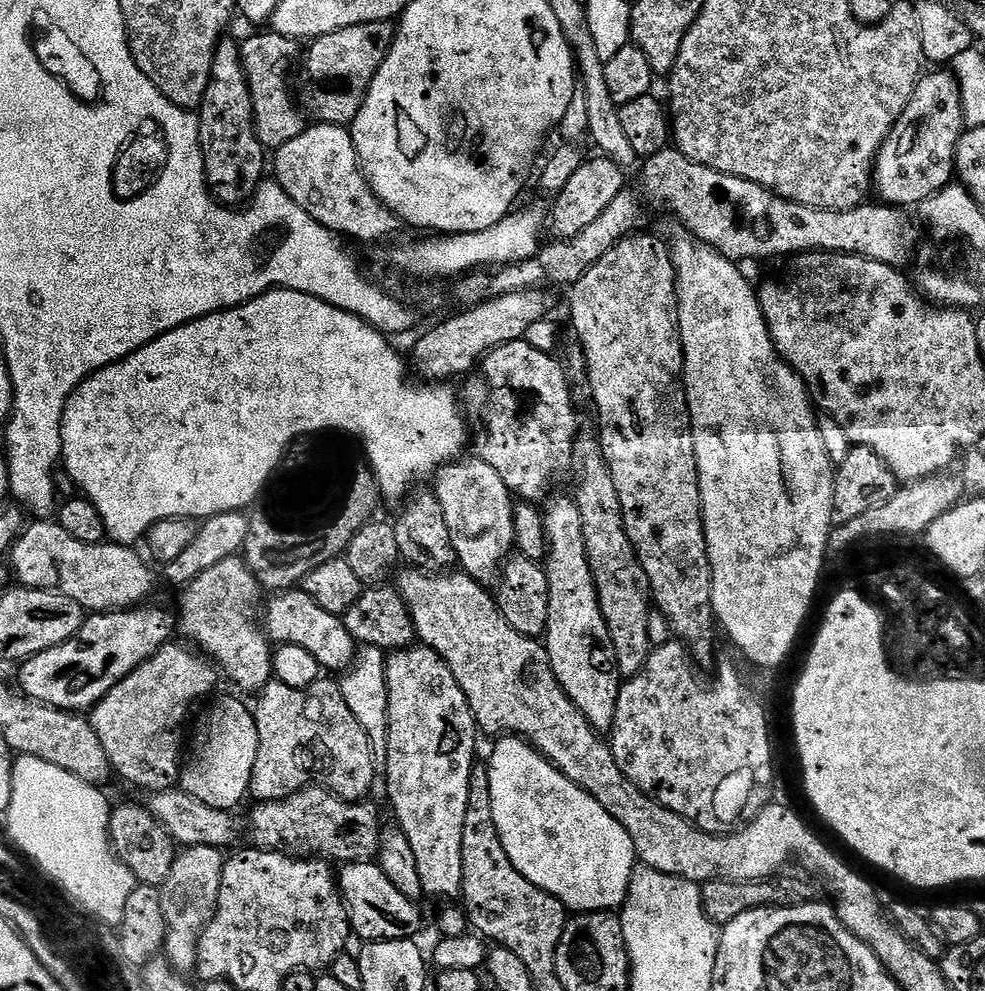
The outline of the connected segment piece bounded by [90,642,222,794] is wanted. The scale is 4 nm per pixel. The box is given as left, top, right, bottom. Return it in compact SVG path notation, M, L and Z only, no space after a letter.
M176 643L165 644L150 659L138 665L129 676L119 680L90 712L98 742L102 742L102 750L106 750L106 758L112 764L113 773L136 788L145 788L145 793L148 794L177 787L182 771L180 747L183 744L185 747L186 744L184 723L188 720L188 711L203 696L210 695L215 690L216 683L222 680L221 673L207 656L193 650L187 643Z

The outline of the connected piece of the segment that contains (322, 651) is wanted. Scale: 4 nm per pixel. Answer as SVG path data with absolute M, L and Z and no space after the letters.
M303 590L281 591L271 598L268 609L262 612L262 627L273 645L302 646L302 650L314 654L321 669L328 671L329 668L337 674L352 668L358 645L354 638L350 638L341 617L330 614L330 610L322 610L322 606L318 606L318 602Z

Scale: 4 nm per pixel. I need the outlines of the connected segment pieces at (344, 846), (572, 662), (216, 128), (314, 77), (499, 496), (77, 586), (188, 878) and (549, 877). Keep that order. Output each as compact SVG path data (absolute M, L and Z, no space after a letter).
M310 787L298 790L294 794L287 796L285 800L266 800L255 805L256 809L252 812L252 840L251 843L261 850L269 852L279 852L283 850L285 853L291 854L297 858L319 858L329 862L337 862L341 865L346 864L363 864L365 862L372 862L379 857L380 845L382 843L382 827L380 828L380 812L374 805L369 802L353 802L351 800L344 800L341 796L336 796L333 792L328 792L324 788Z
M549 495L542 504L547 544L544 569L550 594L547 626L542 633L542 643L548 651L549 664L562 690L596 733L608 734L612 731L614 714L618 710L618 694L622 683L620 667L586 554L582 514L571 495L556 495Z
M221 39L214 50L210 82L198 109L200 145L204 155L204 173L208 191L225 206L244 206L251 200L256 187L265 179L266 149L258 142L250 86L240 57L240 45L234 39Z
M379 20L346 26L342 30L334 30L334 34L311 41L302 56L305 88L299 96L302 104L304 99L307 115L322 124L351 125L358 110L362 110L364 95L378 74L395 36L396 24L391 20Z
M479 458L468 459L444 465L434 477L434 491L442 502L442 514L446 514L450 542L454 542L461 569L473 580L488 582L514 552L514 497L491 466Z
M58 522L32 523L21 531L10 549L11 575L15 579L17 576L23 587L60 593L80 603L89 613L134 609L149 599L152 572L144 565L145 557L135 552L135 547L111 542L78 542L78 538L70 538Z
M194 846L193 848L184 848L177 851L174 866L170 866L170 874L166 878L166 882L161 884L158 889L162 902L162 918L165 919L166 930L168 931L164 936L163 955L172 963L174 970L178 973L195 973L196 964L200 961L198 958L200 936L216 913L216 903L222 886L222 870L224 869L225 859L225 853L214 846Z
M501 735L492 748L492 764L488 768L490 806L494 806L494 826L502 838L502 846L514 866L534 886L549 892L573 913L616 910L628 897L632 873L638 859L630 834L598 804L594 797L574 782L517 735Z

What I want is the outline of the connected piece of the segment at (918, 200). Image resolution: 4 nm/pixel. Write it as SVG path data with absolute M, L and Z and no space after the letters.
M951 71L921 75L906 110L892 127L892 133L876 155L872 187L883 203L900 210L915 209L953 183L956 150L966 125L963 118L960 83Z

